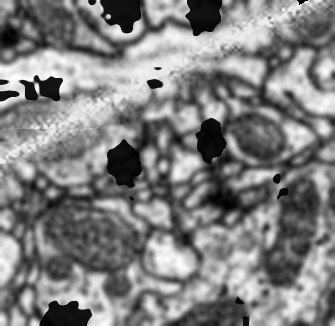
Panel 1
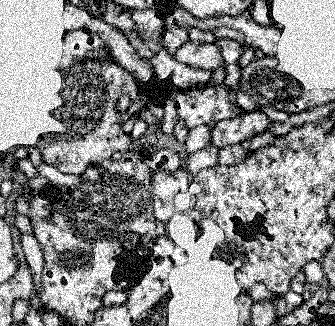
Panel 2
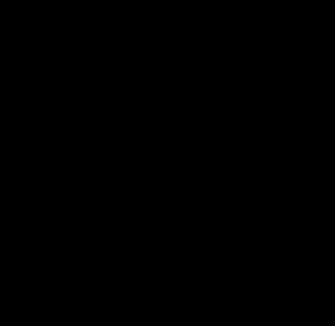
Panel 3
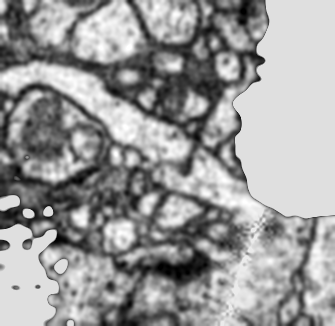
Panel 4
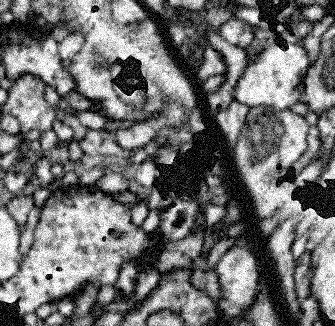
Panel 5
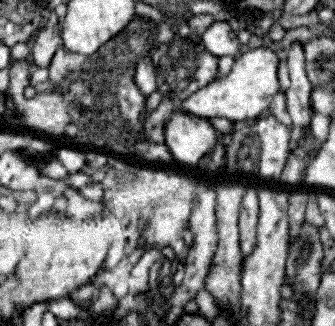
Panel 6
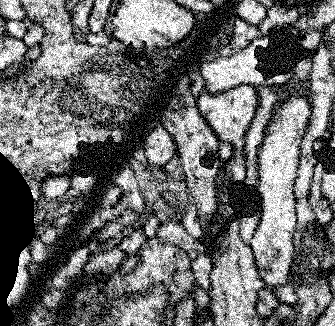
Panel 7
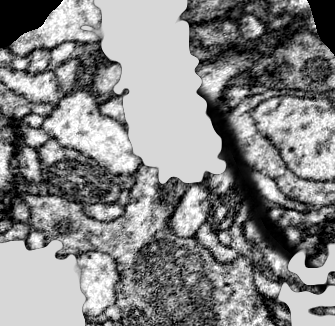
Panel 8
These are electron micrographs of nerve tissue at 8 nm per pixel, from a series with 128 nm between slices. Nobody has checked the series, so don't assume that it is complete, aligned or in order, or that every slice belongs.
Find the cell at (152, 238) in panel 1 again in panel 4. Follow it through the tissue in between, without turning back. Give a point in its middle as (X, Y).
(119, 236)

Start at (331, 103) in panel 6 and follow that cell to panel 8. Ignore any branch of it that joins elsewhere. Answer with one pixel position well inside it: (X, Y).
(40, 61)

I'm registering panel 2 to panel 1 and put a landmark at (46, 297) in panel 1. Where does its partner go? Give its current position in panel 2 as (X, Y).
(57, 288)

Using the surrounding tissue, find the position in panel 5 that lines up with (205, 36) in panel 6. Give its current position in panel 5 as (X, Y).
(220, 32)

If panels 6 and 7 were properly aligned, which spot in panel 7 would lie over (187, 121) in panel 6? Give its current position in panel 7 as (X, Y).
(213, 82)

